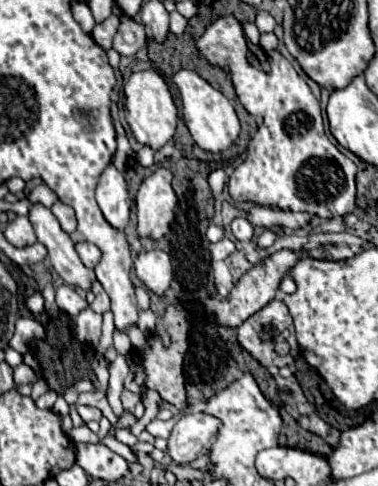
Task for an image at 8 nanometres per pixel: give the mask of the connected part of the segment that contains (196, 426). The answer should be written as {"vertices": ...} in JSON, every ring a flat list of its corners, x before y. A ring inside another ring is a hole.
{"vertices":[[191,412,177,420,167,452,177,464,189,464,207,454,219,434,219,420,205,412]]}

